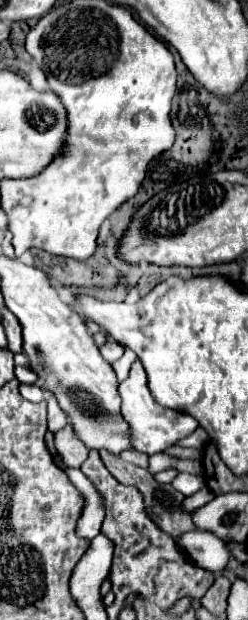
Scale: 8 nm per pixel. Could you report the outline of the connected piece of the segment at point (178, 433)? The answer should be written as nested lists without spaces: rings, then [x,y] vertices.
[[[138,359],[132,363],[130,375],[120,383],[120,395],[122,395],[122,415],[132,429],[132,443],[138,451],[142,451],[146,455],[154,455],[154,453],[166,451],[168,447],[174,447],[180,439],[188,437],[198,427],[198,421],[194,417],[172,411],[172,409],[162,409],[154,401],[154,397],[150,395],[150,389],[148,389],[146,371]]]

